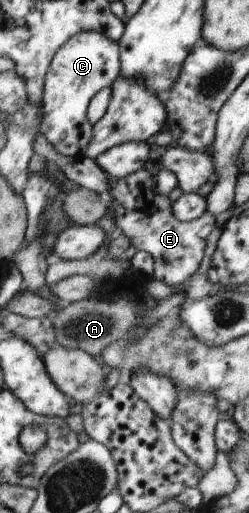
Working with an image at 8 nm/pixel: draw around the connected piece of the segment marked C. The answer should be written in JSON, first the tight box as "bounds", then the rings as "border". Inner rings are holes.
{"bounds":[41,31,122,160],"border":[[[84,31],[63,44],[49,65],[42,99],[45,118],[41,121],[41,133],[63,155],[78,160],[86,157],[87,148],[94,139],[94,125],[91,125],[87,111],[94,97],[118,80],[122,71],[121,55],[120,43],[106,33]]]}

